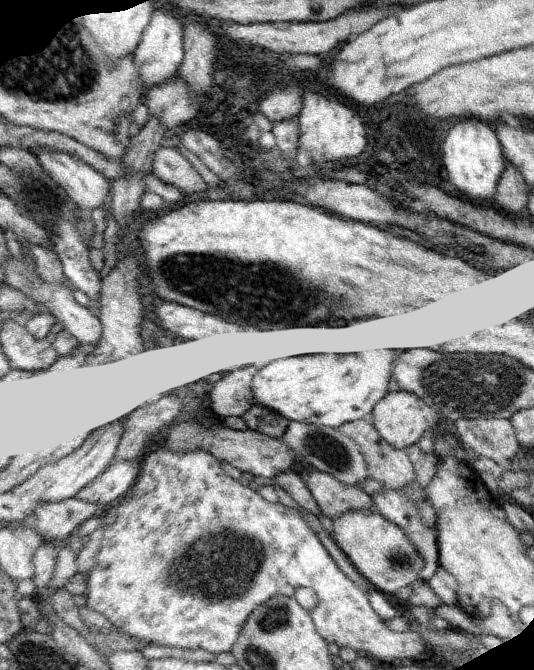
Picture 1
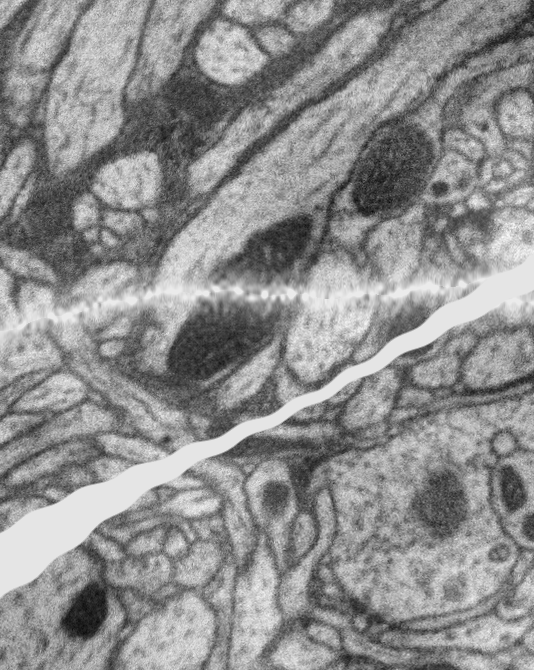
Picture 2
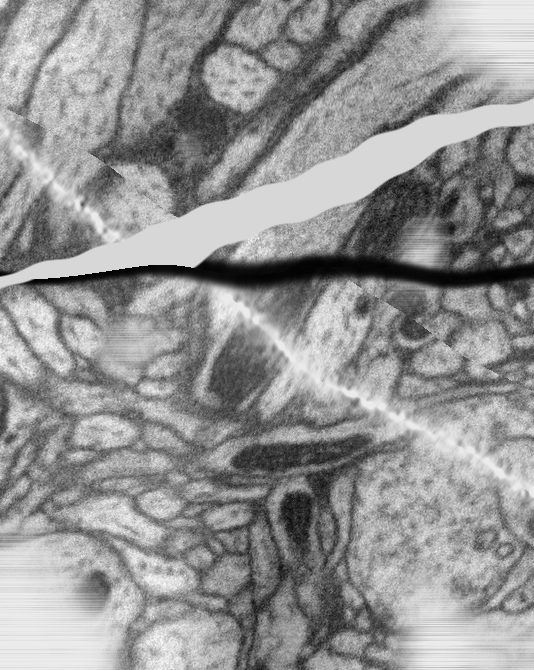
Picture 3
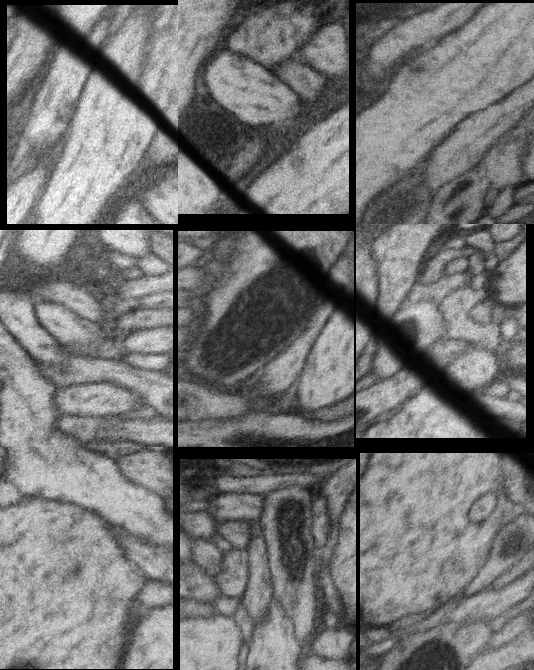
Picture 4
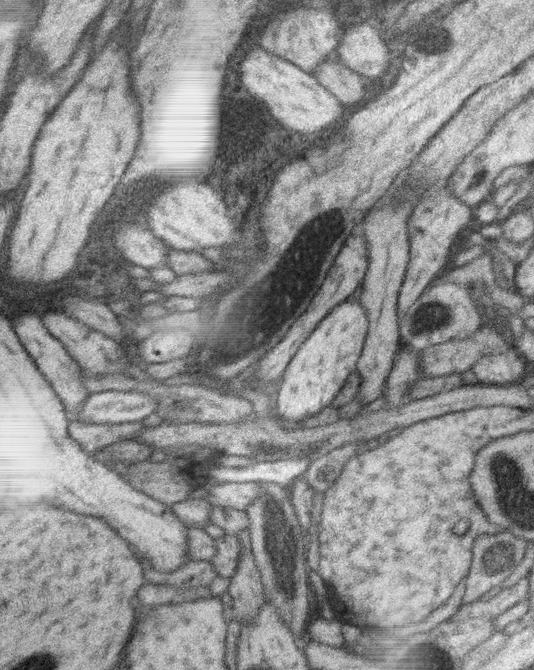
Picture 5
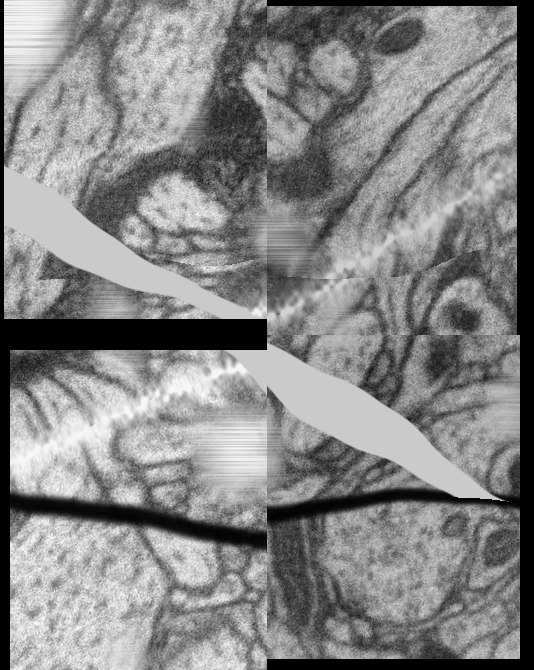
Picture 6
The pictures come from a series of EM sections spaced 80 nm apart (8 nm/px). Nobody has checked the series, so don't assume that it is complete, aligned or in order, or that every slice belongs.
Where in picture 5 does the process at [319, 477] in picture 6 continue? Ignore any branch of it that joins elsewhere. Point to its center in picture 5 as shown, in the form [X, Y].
[281, 472]

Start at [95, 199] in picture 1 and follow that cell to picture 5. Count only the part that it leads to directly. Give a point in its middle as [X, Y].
[110, 407]

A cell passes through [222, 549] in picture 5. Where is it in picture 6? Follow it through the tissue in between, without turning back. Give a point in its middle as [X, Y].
[265, 566]

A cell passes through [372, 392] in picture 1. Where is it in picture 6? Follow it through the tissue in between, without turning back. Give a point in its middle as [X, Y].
[337, 363]

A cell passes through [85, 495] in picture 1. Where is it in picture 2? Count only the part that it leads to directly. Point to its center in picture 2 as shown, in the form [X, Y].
[303, 531]

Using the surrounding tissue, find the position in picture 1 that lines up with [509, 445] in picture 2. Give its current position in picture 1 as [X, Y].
[309, 602]

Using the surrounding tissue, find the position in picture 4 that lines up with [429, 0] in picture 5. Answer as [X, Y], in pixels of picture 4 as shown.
[417, 24]

